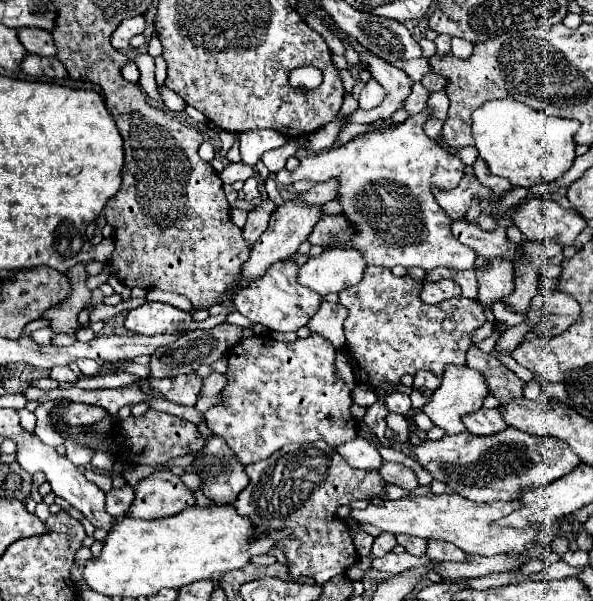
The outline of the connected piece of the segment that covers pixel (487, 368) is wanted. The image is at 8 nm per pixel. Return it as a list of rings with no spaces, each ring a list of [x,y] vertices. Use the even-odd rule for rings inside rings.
[[[485,322],[483,326],[479,326],[479,330],[475,330],[471,334],[473,344],[467,350],[467,364],[485,374],[491,394],[501,400],[501,406],[505,406],[513,398],[523,396],[523,380],[517,378],[517,374],[511,372],[501,360],[497,360],[491,354],[485,354],[485,352],[479,350],[479,342],[483,338],[491,336],[491,332],[493,332],[493,324]]]

